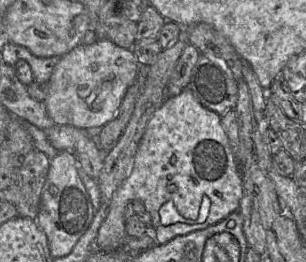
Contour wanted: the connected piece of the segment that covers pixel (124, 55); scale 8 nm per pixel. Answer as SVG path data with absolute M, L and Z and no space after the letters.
M97 39L90 45L79 44L59 58L48 82L48 94L43 101L48 115L57 125L69 125L78 129L103 127L117 112L127 89L135 83L139 68L132 49L115 45L109 39Z

